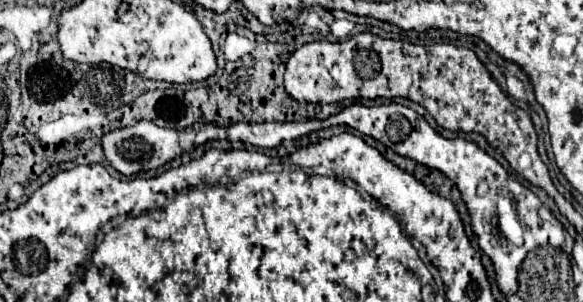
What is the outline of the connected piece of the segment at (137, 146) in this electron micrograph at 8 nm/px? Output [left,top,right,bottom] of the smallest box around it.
[102,120,174,176]

